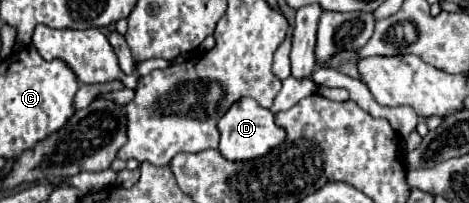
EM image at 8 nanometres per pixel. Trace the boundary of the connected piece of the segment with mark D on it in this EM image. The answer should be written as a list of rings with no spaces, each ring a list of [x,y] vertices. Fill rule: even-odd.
[[[241,97],[239,101],[235,101],[235,105],[231,105],[231,109],[227,109],[227,113],[219,119],[217,129],[221,135],[219,153],[227,161],[247,161],[247,159],[263,157],[265,153],[269,153],[273,147],[277,147],[285,139],[285,131],[275,125],[273,113],[261,107],[251,97]]]

